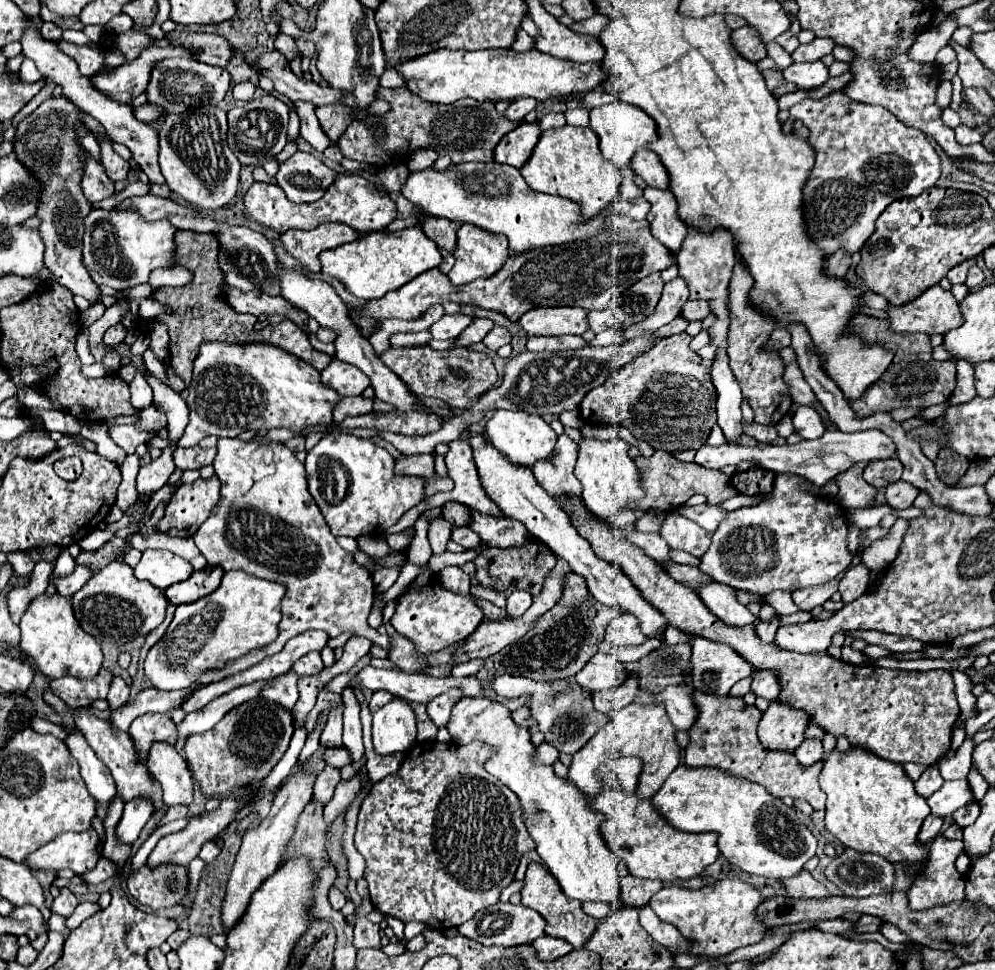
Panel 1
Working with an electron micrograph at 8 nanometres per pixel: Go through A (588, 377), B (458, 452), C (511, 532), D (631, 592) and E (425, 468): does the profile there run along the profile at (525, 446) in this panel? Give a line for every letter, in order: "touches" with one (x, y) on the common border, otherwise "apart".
A: touches (518, 410)
B: apart
C: apart
D: touches (504, 455)
E: apart

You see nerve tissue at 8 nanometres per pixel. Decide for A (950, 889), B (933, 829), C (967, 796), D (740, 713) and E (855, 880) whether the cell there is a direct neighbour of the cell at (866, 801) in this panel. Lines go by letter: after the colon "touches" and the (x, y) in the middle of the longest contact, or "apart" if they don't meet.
A: touches (924, 866)
B: touches (921, 829)
C: touches (928, 805)
D: touches (820, 786)
E: touches (871, 853)

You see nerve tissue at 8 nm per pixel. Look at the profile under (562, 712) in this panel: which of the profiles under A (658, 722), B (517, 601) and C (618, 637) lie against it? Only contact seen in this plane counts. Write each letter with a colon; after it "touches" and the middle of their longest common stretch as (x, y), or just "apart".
A: touches (593, 735)
B: apart
C: apart

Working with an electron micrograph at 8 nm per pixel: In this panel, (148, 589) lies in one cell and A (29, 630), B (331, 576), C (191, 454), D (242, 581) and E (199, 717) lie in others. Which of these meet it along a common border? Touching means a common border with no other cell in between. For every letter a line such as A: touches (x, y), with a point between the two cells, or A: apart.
A: touches (80, 624)
B: apart
C: apart
D: touches (166, 597)
E: apart

